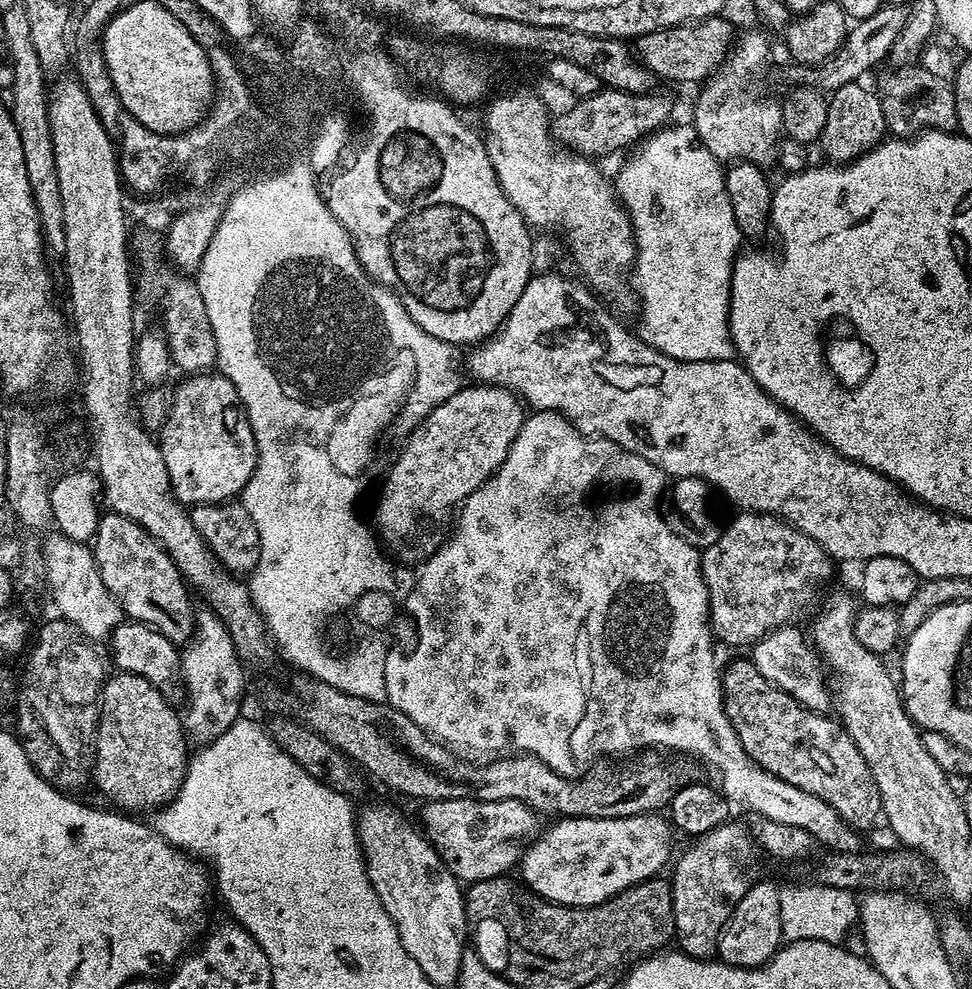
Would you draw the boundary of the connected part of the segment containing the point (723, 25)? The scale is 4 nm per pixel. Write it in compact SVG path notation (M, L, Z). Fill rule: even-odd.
M719 16L689 22L674 28L664 28L635 39L634 52L644 67L657 78L672 82L703 83L719 71L734 44L735 27Z

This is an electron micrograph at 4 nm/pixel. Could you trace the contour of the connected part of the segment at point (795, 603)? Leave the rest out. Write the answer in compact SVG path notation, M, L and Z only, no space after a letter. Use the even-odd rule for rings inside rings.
M747 510L741 511L736 515L740 516L734 517L733 520L729 522L728 528L726 524L726 527L721 531L718 542L708 544L707 547L703 549L700 558L700 569L704 575L706 590L708 591L708 619L710 621L712 635L719 643L721 640L722 643L729 644L732 648L740 648L743 644L752 646L776 628L781 628L784 625L791 625L793 622L796 622L794 620L798 619L799 616L815 602L816 595L820 592L820 587L831 578L832 567L834 567L832 557L822 550L822 546L818 546L818 542L814 542L809 536L804 536L794 525L787 524L787 522L781 520L780 517L766 516L762 512L750 512Z

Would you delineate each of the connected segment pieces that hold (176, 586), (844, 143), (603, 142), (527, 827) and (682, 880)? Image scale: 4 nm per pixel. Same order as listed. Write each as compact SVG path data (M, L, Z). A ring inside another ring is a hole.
M113 511L101 515L94 537L94 555L98 574L102 576L106 590L120 603L125 617L158 630L177 646L191 641L196 618L192 600L188 597L189 585L170 554L141 524Z
M856 81L847 83L846 86L839 87L838 90L831 93L828 100L826 123L820 135L818 146L831 159L834 164L850 164L853 160L863 156L864 153L871 151L877 144L883 141L884 133L888 130L885 122L885 114L882 113L882 106L879 95L872 89L866 90L864 84Z
M601 90L596 95L577 99L575 103L569 112L562 113L557 120L555 117L554 135L563 147L589 158L603 158L609 152L624 150L634 140L639 141L663 129L672 116L671 98L663 96L659 90L651 94Z
M464 796L453 800L429 799L420 812L424 835L461 882L489 880L511 873L511 868L513 871L519 865L524 849L542 828L541 817L522 802L475 799L467 800Z
M729 822L699 837L675 861L671 869L672 905L674 906L675 943L679 951L695 960L707 961L717 955L720 935L728 919L750 887L750 879L740 865L740 859L750 844L750 832L735 822Z

